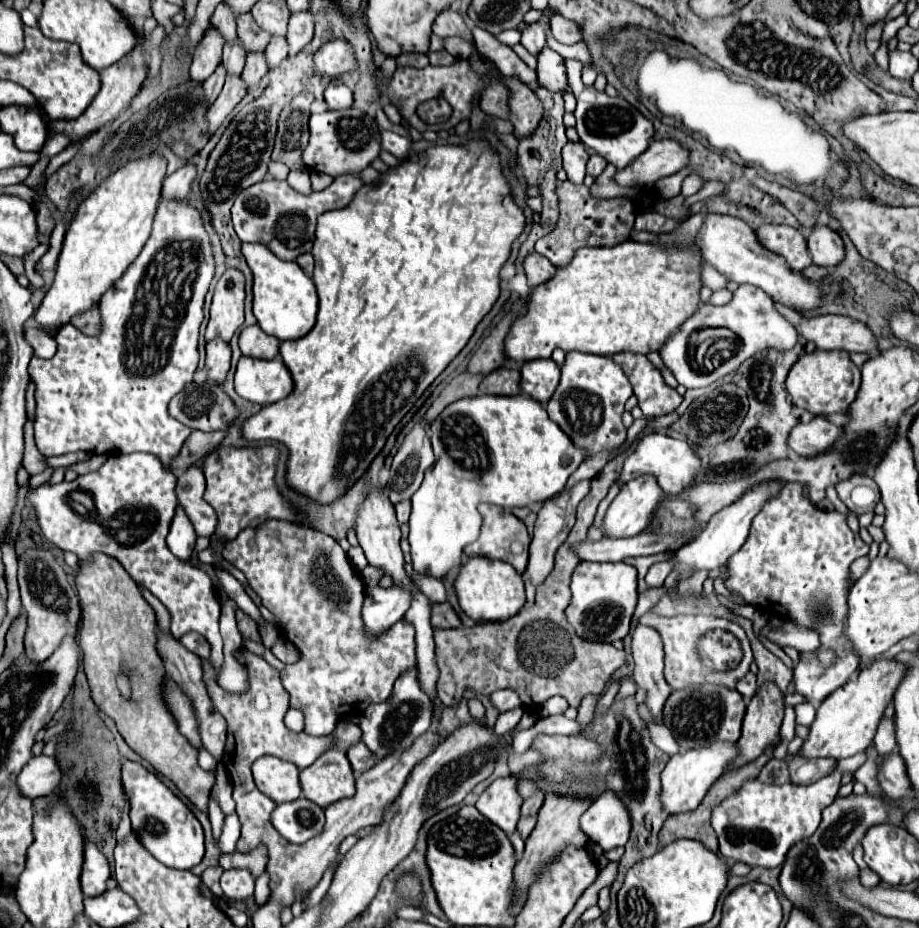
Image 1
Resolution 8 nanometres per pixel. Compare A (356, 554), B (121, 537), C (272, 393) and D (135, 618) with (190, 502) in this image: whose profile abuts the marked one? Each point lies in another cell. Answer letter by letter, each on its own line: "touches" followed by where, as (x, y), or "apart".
A: apart
B: touches (175, 491)
C: apart
D: apart

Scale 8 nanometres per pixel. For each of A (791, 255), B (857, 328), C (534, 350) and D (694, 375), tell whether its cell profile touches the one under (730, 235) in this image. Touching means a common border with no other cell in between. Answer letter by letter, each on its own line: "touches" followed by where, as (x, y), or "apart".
A: touches (774, 253)
B: touches (786, 305)
C: touches (699, 254)
D: touches (758, 287)

